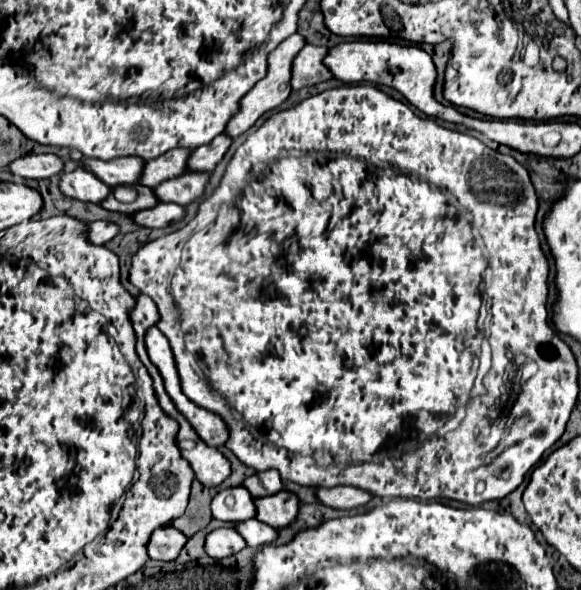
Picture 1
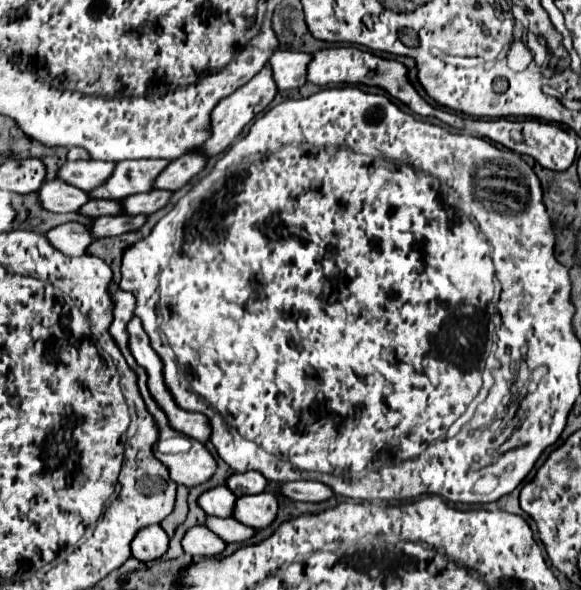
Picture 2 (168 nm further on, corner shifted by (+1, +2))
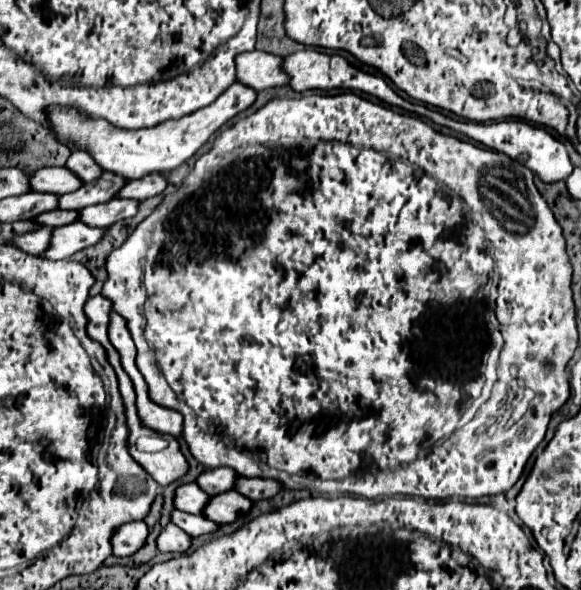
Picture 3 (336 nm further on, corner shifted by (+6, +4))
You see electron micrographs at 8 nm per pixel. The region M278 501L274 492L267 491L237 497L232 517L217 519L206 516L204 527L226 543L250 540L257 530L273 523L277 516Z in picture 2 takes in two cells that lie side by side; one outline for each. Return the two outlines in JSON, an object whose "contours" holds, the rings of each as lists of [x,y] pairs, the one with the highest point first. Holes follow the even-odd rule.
{"contours":[[[[267,491],[237,497],[232,518],[256,531],[265,529],[273,523],[277,516],[278,501],[274,492]]],[[[206,516],[204,527],[209,531],[215,533],[226,543],[244,542],[250,540],[254,536],[256,530],[245,526],[242,522],[235,520],[235,518],[228,517],[225,519],[217,519],[214,516]]]]}

